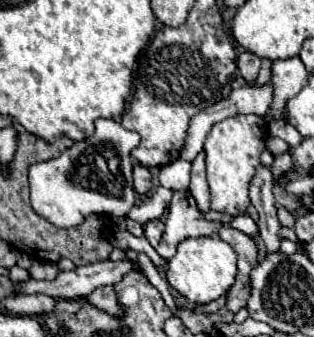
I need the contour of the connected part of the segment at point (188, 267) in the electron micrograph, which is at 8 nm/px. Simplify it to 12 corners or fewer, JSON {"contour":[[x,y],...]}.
{"contour":[[189,237],[167,261],[169,285],[193,303],[227,293],[237,253]]}

